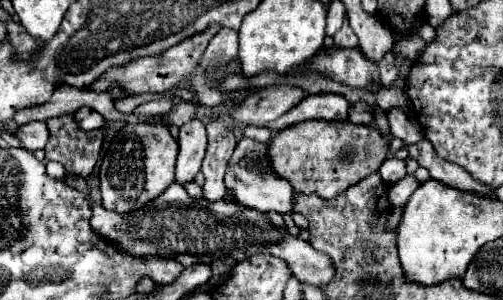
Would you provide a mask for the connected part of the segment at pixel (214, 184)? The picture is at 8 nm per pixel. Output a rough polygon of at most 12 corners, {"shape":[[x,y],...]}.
{"shape":[[212,122],[202,162],[204,198],[226,198],[224,175],[236,148],[232,130]]}

